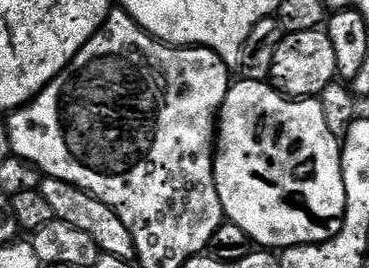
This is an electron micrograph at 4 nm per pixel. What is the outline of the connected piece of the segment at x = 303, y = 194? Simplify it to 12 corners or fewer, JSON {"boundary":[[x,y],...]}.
{"boundary":[[231,85],[223,215],[259,247],[341,232],[340,140],[321,101]]}

